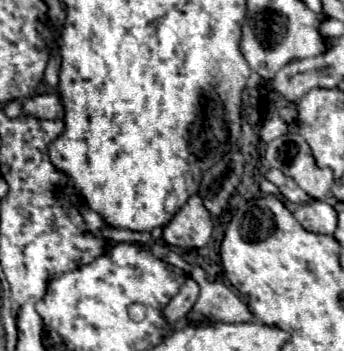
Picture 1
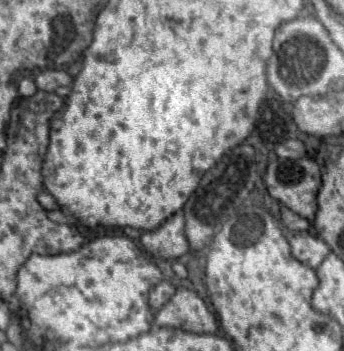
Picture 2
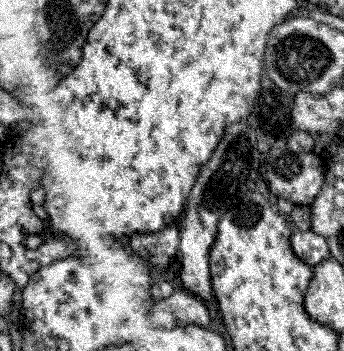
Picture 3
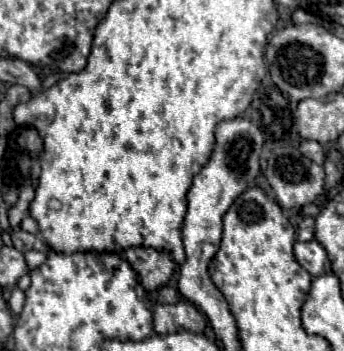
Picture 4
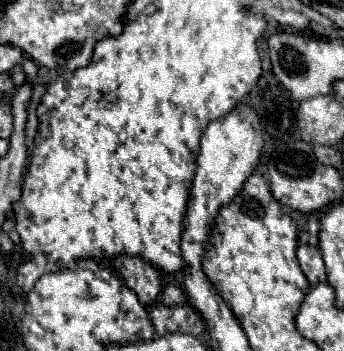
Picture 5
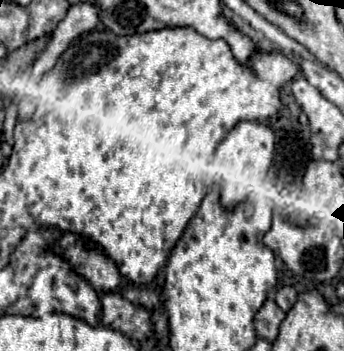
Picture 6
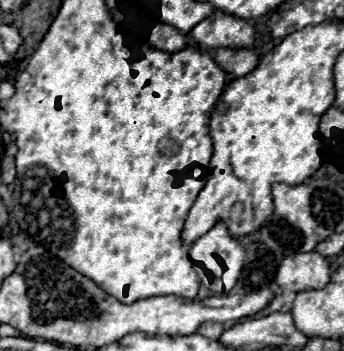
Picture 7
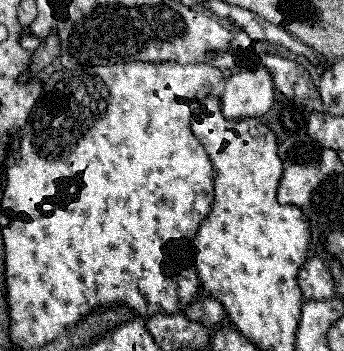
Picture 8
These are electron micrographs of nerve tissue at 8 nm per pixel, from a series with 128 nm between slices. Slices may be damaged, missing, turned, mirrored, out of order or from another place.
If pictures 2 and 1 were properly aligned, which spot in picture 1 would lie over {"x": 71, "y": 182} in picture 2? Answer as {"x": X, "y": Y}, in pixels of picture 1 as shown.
{"x": 75, "y": 204}

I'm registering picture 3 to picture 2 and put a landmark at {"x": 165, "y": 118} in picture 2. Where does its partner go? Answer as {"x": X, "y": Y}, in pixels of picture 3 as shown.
{"x": 163, "y": 112}

